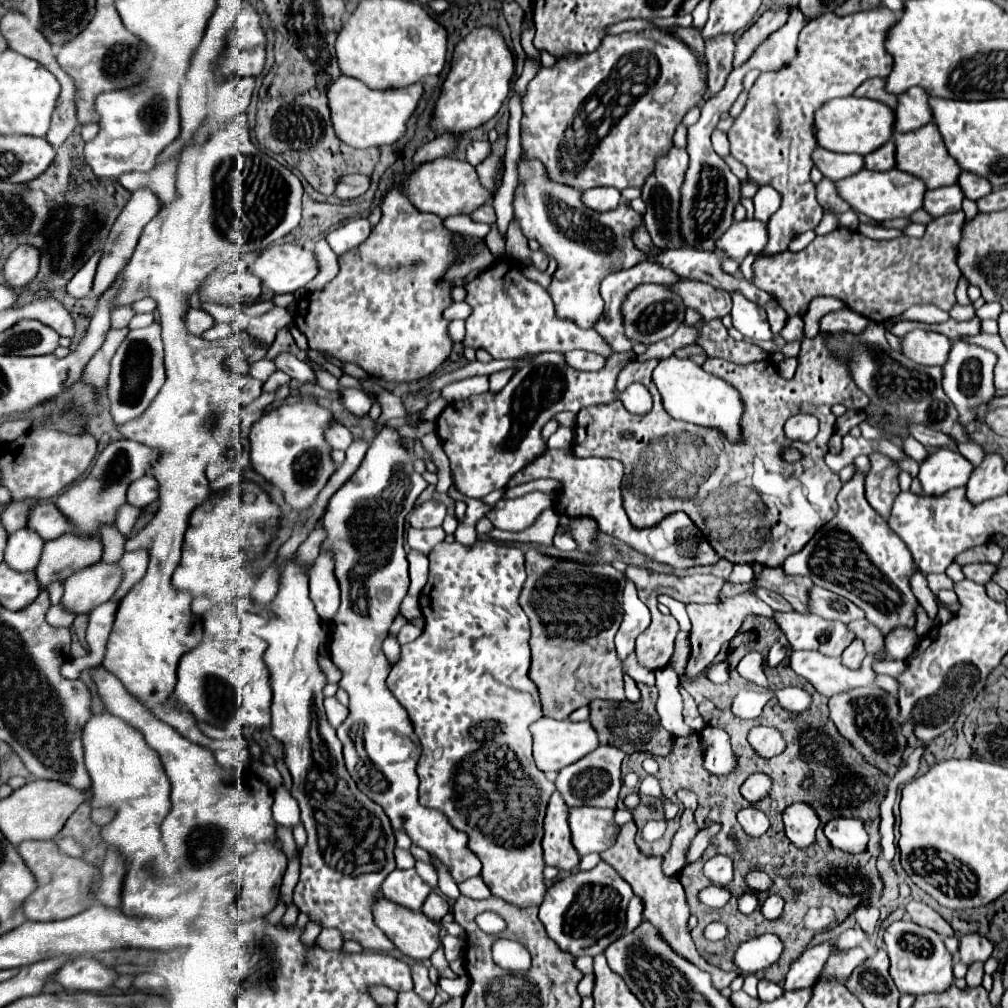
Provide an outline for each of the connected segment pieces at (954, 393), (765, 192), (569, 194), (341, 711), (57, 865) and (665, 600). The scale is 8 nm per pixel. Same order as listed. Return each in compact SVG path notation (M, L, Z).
M962 341L952 343L948 361L944 365L944 381L942 381L942 385L944 385L944 393L948 395L948 399L956 405L960 425L966 427L968 423L976 421L976 409L980 405L986 405L994 397L994 393L996 393L994 377L992 377L994 363L996 363L996 355L982 349L982 347L968 345L968 343L962 343Z
M768 185L760 187L758 193L754 195L754 207L756 207L754 217L758 221L766 223L778 211L778 207L780 207L780 195L778 195L778 191L774 191Z
M520 157L518 185L512 201L514 221L528 239L536 239L542 251L558 263L548 287L558 317L568 317L576 321L576 325L588 329L594 327L604 313L604 299L598 291L600 281L608 273L630 269L646 261L646 255L636 249L632 241L632 231L642 225L642 213L634 211L628 203L620 203L612 213L596 213L580 201L582 193L582 189L552 181L542 161Z
M326 697L326 699L324 699L324 707L326 707L326 715L328 715L330 725L332 725L332 727L342 725L342 721L344 721L346 715L348 715L348 709L346 709L344 705L340 705L336 697Z
M24 841L18 847L20 857L32 871L36 879L36 891L24 901L24 915L30 921L52 921L52 919L68 919L80 911L84 911L90 901L90 889L92 889L92 877L96 875L96 867L60 853L56 849L56 841Z
M660 595L660 597L658 597L658 603L666 605L666 607L670 609L670 613L672 613L672 617L678 621L680 629L684 629L684 631L690 629L690 619L688 619L688 615L686 615L686 603L682 603L682 601L678 601L678 599L670 597L670 595Z

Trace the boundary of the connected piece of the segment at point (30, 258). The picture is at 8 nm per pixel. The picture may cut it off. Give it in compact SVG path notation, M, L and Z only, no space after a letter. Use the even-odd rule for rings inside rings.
M20 245L18 249L12 251L8 261L4 263L4 277L6 283L14 289L28 285L40 267L40 251L34 245Z

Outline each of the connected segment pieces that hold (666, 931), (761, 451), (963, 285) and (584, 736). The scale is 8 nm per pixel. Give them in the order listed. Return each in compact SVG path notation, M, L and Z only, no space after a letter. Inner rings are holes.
M628 821L624 825L620 825L620 831L618 831L618 837L616 837L616 843L602 851L600 857L602 861L606 861L608 865L612 865L616 869L616 873L620 873L620 877L624 877L634 895L642 899L642 905L644 905L644 919L650 921L652 925L656 925L656 929L660 931L660 935L664 937L664 941L668 941L668 945L672 945L672 949L676 949L676 953L680 953L680 957L684 957L686 961L692 961L692 965L696 965L698 969L704 969L706 973L712 975L712 985L716 989L724 989L730 985L730 981L738 975L736 971L728 971L724 973L722 969L706 963L698 953L696 953L696 947L692 943L692 937L690 937L690 931L688 931L688 917L690 917L690 911L688 911L688 903L686 903L686 895L684 895L684 889L678 881L672 881L670 877L666 877L660 869L660 863L662 859L660 857L646 857L638 851L636 843L634 843L634 835L636 835L636 825L634 821Z
M822 337L802 341L798 369L792 381L780 379L770 361L736 365L724 359L708 358L702 368L732 383L746 403L746 411L742 415L744 445L730 445L716 429L676 421L662 409L660 393L652 381L654 367L656 359L630 361L616 379L618 391L624 391L634 381L646 385L654 397L652 411L644 417L632 415L618 399L608 405L590 405L580 409L572 447L574 455L614 457L622 461L624 473L632 473L632 463L638 463L638 445L642 445L642 441L676 435L672 449L660 449L658 445L662 441L648 445L646 453L650 463L646 465L664 465L660 473L666 477L668 469L680 469L680 465L700 465L700 469L704 469L704 481L712 485L712 497L704 497L700 505L692 505L692 521L698 529L702 529L702 535L708 539L716 555L734 565L752 565L752 561L760 561L760 565L766 567L782 565L790 553L800 551L812 539L812 535L836 515L836 495L842 483L838 475L832 473L824 463L828 439L834 435L836 421L830 407L836 401L856 401L858 397L864 397L864 393L854 385L844 363L828 353ZM798 413L818 417L820 431L814 441L802 443L784 435L786 419ZM626 429L634 433L630 441L622 439L622 431ZM784 447L796 447L804 453L804 457L796 463L784 463L778 455ZM660 457L668 457L668 461L662 463Z
M961 276L958 286L955 292L957 302L962 305L968 305L972 302L970 301L968 294L967 294L967 288L969 286L969 282L964 276Z
M542 717L540 721L530 725L532 737L534 737L534 761L540 771L560 771L566 765L572 765L574 761L582 759L590 751L594 751L600 743L596 737L596 731L588 721L582 723L572 723L568 719L556 721L556 719L546 719Z

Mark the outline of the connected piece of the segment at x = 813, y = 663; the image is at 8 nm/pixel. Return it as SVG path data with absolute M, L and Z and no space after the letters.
M794 651L790 657L792 669L806 677L818 693L832 697L834 693L848 691L854 687L866 687L874 681L874 671L870 669L870 663L874 663L876 657L868 655L864 659L864 665L858 671L846 669L840 659L826 659L826 655L820 655L816 651Z

